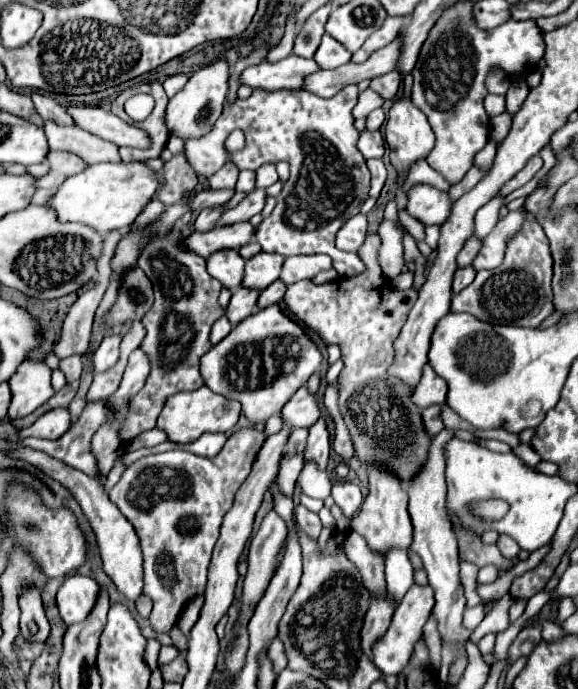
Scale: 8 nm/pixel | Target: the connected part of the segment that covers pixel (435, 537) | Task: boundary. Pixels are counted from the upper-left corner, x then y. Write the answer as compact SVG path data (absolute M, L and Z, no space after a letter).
M443 429L439 435L431 437L431 447L425 465L421 471L409 481L407 495L409 495L409 515L413 523L413 543L411 551L417 553L423 561L423 567L429 577L429 585L435 591L435 607L433 613L439 623L439 633L445 641L451 643L465 643L469 639L469 631L461 627L463 611L465 611L465 597L463 587L459 581L459 555L457 555L457 535L453 531L453 523L449 521L445 509L445 467L447 467L447 453L445 445L455 437L455 429Z

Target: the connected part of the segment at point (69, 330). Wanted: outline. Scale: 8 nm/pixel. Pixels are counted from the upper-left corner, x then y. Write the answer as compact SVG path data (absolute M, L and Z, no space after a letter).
M109 231L107 235L103 235L103 251L97 259L97 275L95 275L95 285L91 289L87 289L85 293L79 295L79 299L71 305L67 317L65 317L65 323L63 323L63 333L61 333L61 339L59 343L55 345L55 353L63 359L67 355L73 355L73 353L79 353L83 355L89 347L89 339L91 339L91 327L93 327L93 317L95 317L95 311L103 299L103 291L107 289L107 283L111 281L111 255L115 253L115 247L119 243L119 239L123 237L121 231Z

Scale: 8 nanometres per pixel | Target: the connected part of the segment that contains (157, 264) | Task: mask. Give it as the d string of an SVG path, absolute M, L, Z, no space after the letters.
M179 227L167 231L167 235L155 235L155 239L151 239L151 243L143 249L143 255L139 255L137 265L151 279L155 291L155 303L141 319L147 331L141 349L151 355L153 373L149 375L145 387L129 399L127 415L119 427L119 439L123 439L123 443L129 443L139 433L153 429L165 401L171 395L203 387L199 359L213 347L209 331L223 315L223 309L217 303L221 283L207 273L205 259L201 255L187 251Z

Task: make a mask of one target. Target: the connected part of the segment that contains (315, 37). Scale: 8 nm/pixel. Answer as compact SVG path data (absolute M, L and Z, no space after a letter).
M323 5L321 9L317 9L313 15L309 15L309 19L303 23L303 27L299 29L297 37L295 37L295 47L293 47L293 53L299 55L299 57L313 57L319 43L321 43L321 37L325 33L325 23L329 19L329 13L331 13L331 5Z

